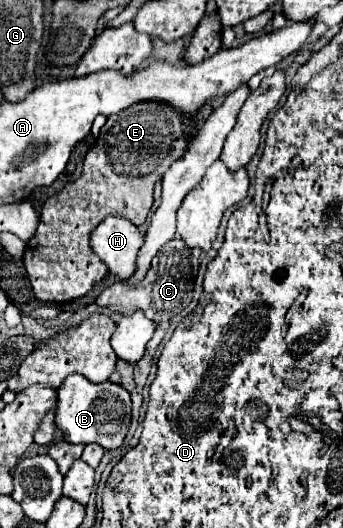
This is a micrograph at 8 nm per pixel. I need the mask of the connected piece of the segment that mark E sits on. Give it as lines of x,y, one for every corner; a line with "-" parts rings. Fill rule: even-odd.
133,104
123,112
111,114
95,142
95,146
87,152
83,160
83,174
79,180
67,184
59,194
47,198
41,210
41,222
35,236
27,242
25,248
25,270
33,292
43,302
71,302
75,298
83,298
99,280
107,276
105,262
93,252
89,236
91,232
105,220
107,216
121,216
131,220
135,226
141,226
153,206
153,188
155,182
163,178
163,174
171,168
179,156
187,150
185,132
191,122
183,116
175,116
171,108
163,108
163,104

